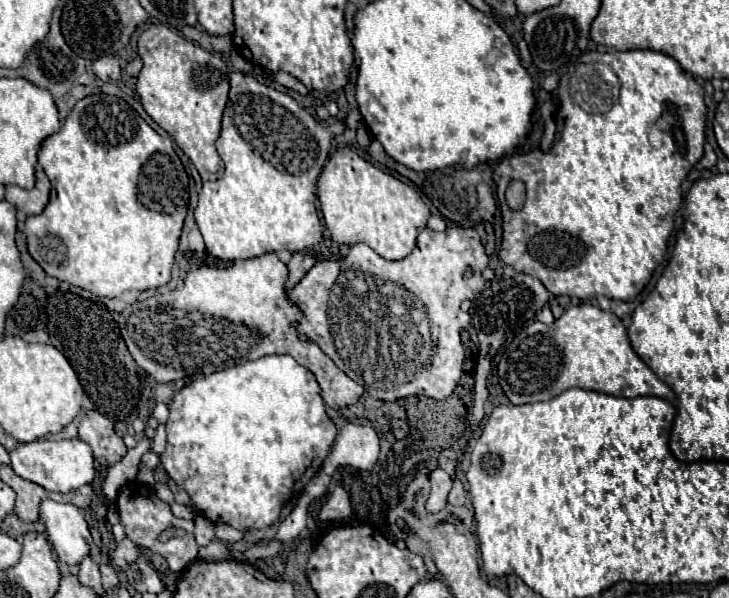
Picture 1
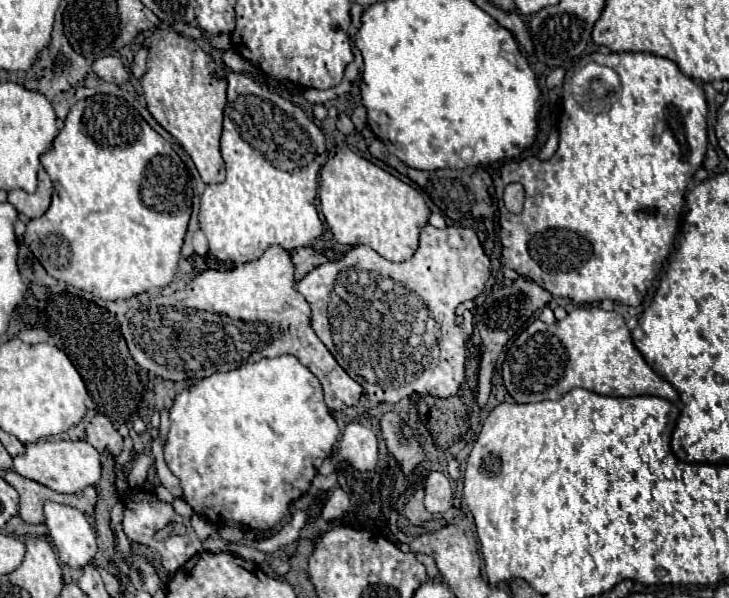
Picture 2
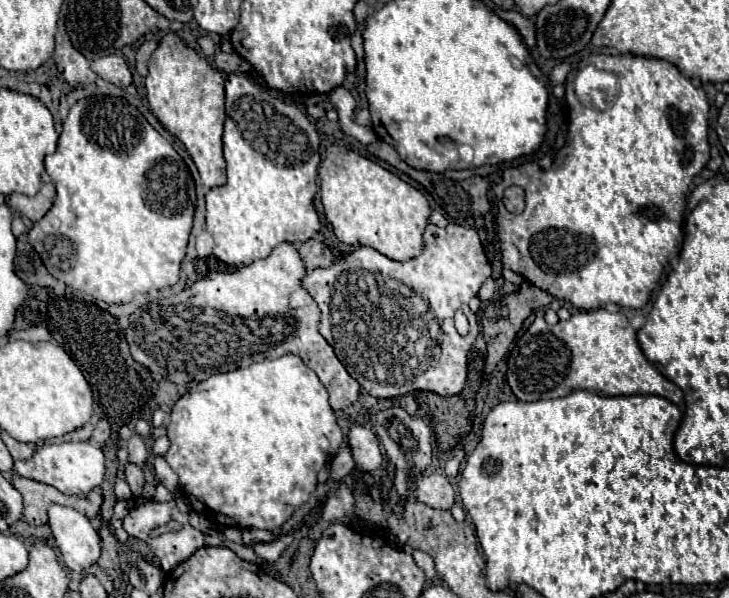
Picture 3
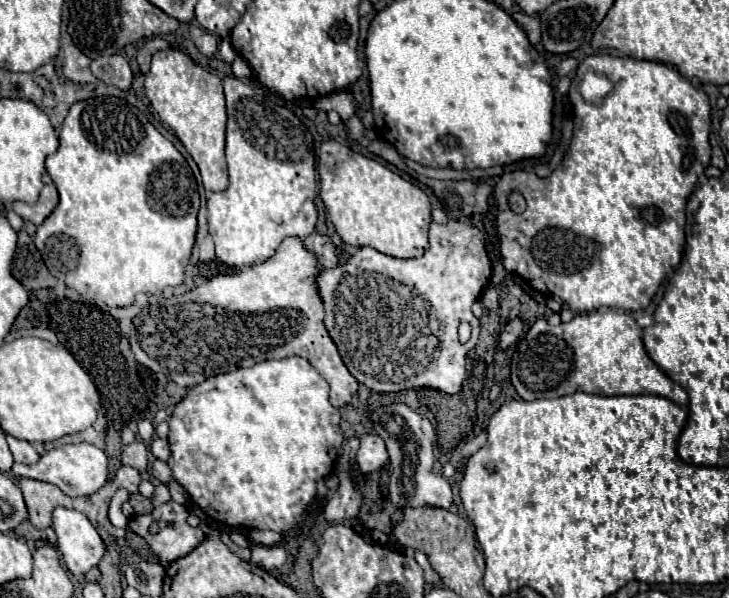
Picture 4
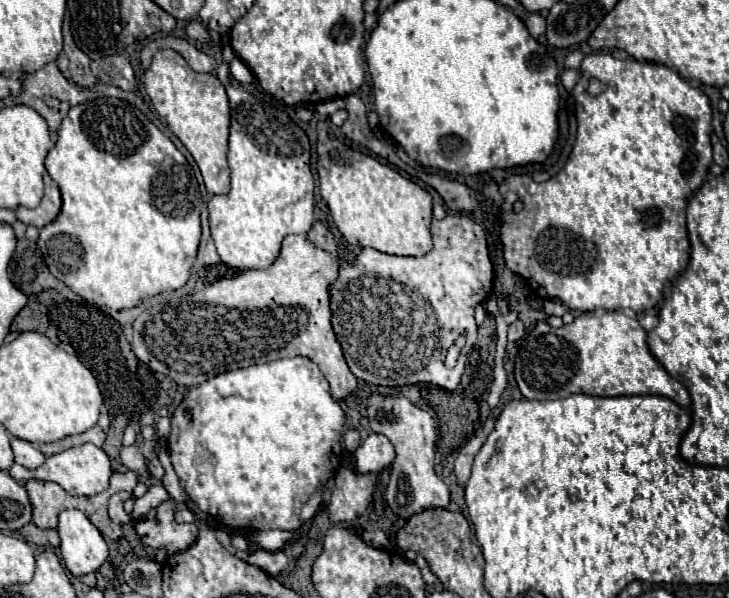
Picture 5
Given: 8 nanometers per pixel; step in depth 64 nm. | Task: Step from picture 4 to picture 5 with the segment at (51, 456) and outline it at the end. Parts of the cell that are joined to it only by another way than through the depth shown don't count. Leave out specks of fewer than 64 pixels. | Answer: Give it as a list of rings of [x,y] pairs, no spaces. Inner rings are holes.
[[[80,444],[80,446],[72,446],[64,452],[52,454],[46,458],[46,462],[42,466],[38,466],[36,470],[28,470],[20,464],[14,464],[10,468],[10,476],[16,480],[46,480],[46,482],[56,482],[58,486],[62,486],[68,494],[72,496],[92,496],[98,492],[104,492],[108,488],[108,480],[112,476],[112,468],[110,468],[110,460],[106,456],[106,452],[94,444]]]

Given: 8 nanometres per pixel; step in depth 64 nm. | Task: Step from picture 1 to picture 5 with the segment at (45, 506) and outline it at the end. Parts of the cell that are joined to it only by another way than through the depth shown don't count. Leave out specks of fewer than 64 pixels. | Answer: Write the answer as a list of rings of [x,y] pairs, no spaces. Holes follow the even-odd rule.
[[[62,510],[58,514],[60,552],[66,568],[74,576],[96,572],[108,558],[108,546],[98,528],[80,510]]]

